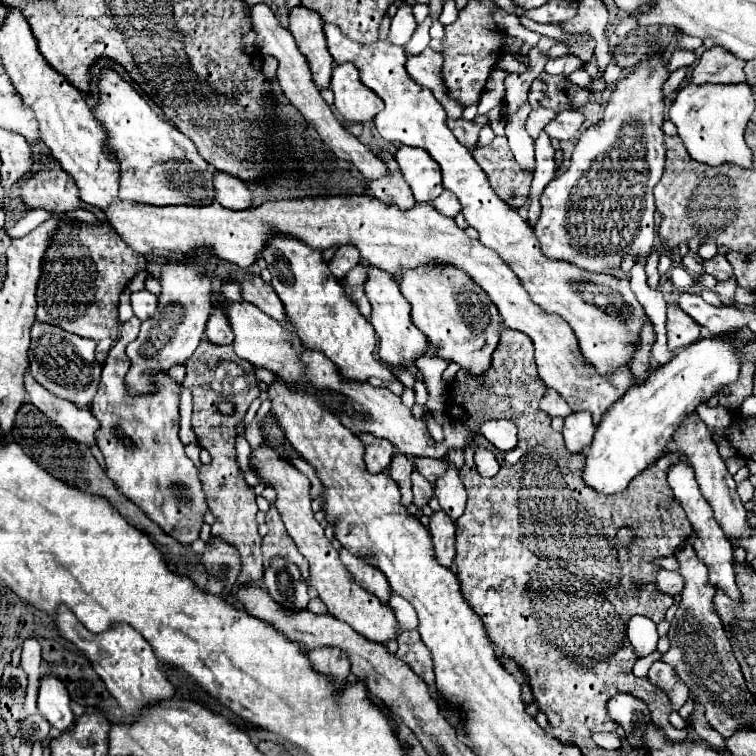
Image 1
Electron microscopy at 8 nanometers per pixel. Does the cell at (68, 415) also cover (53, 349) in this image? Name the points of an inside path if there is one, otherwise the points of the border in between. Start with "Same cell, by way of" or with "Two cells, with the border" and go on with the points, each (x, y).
Two cells, with the border (29, 369), (31, 375), (52, 394), (66, 400), (71, 400), (79, 407), (90, 405)

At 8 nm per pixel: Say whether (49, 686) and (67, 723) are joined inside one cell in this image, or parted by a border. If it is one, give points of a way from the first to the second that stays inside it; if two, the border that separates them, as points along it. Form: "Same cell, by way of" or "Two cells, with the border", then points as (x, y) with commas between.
Same cell, by way of (68, 717)

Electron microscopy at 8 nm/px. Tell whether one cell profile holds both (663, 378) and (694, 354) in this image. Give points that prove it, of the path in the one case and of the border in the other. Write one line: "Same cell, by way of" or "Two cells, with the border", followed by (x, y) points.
Same cell, by way of (678, 365)

